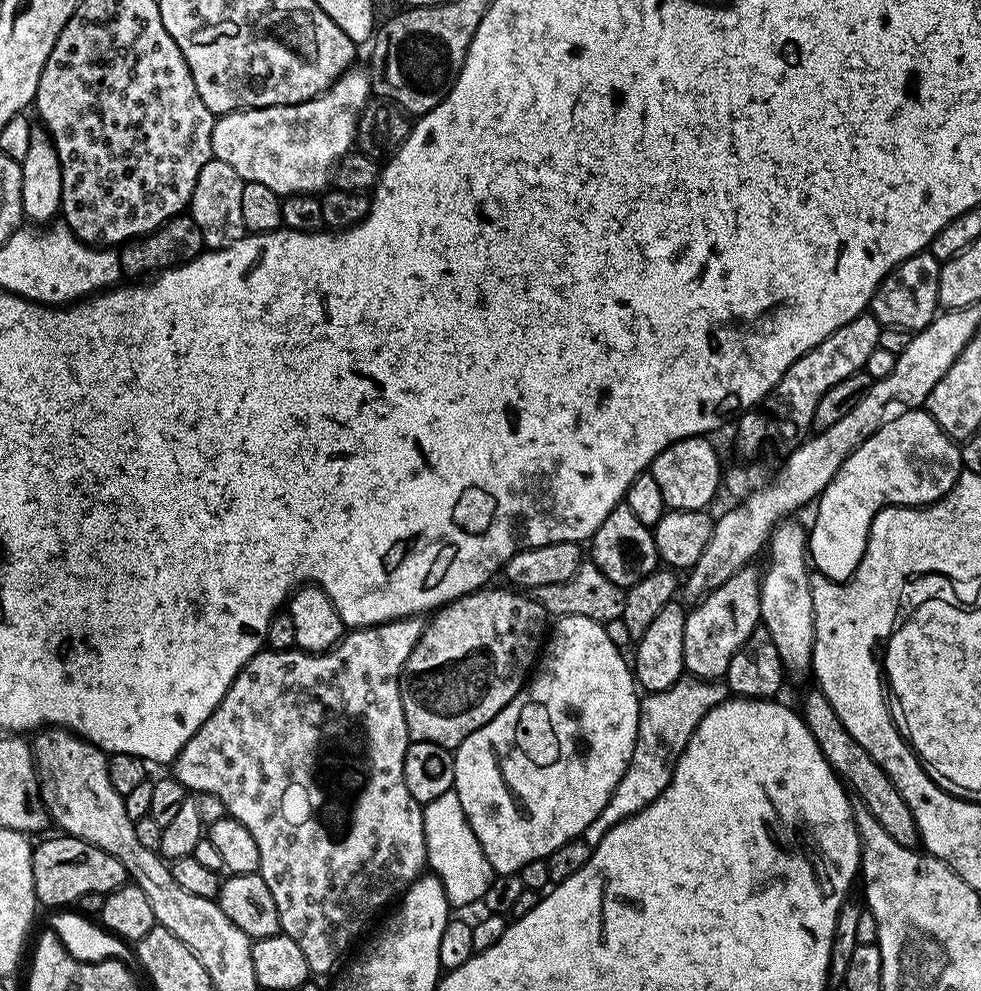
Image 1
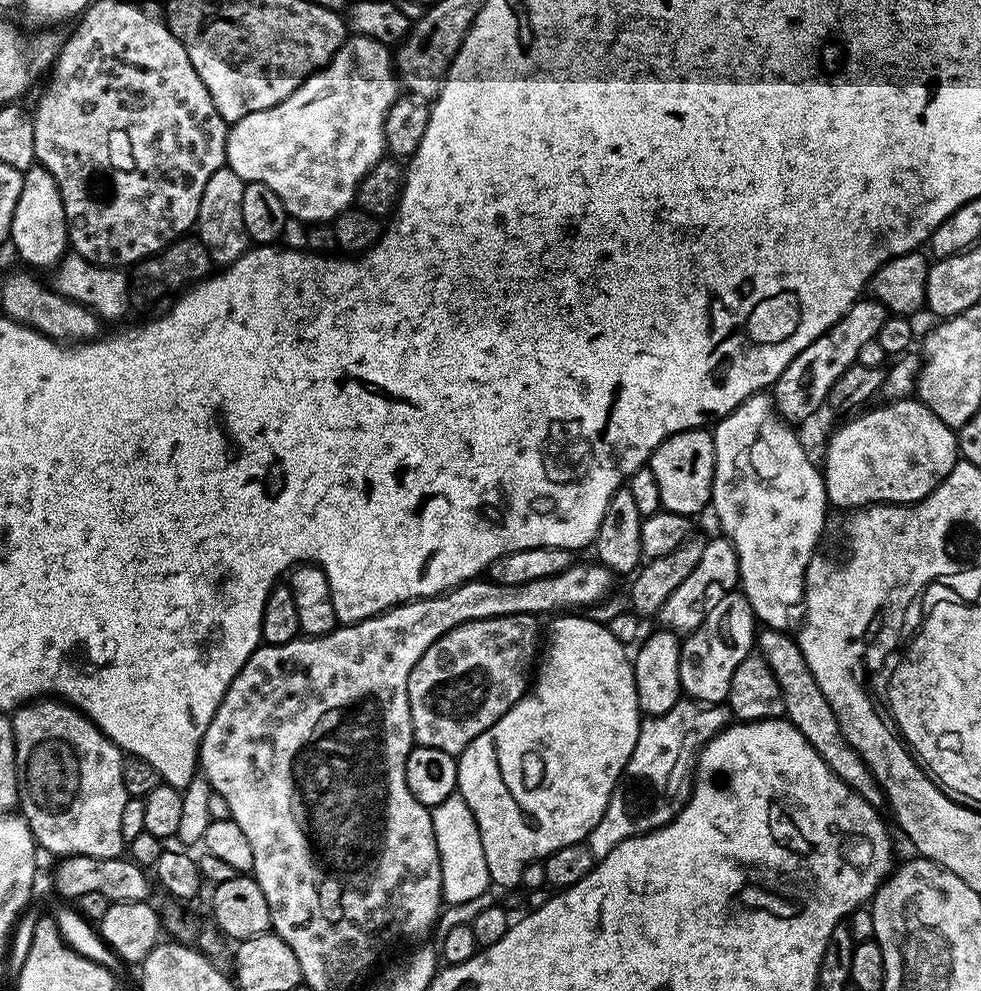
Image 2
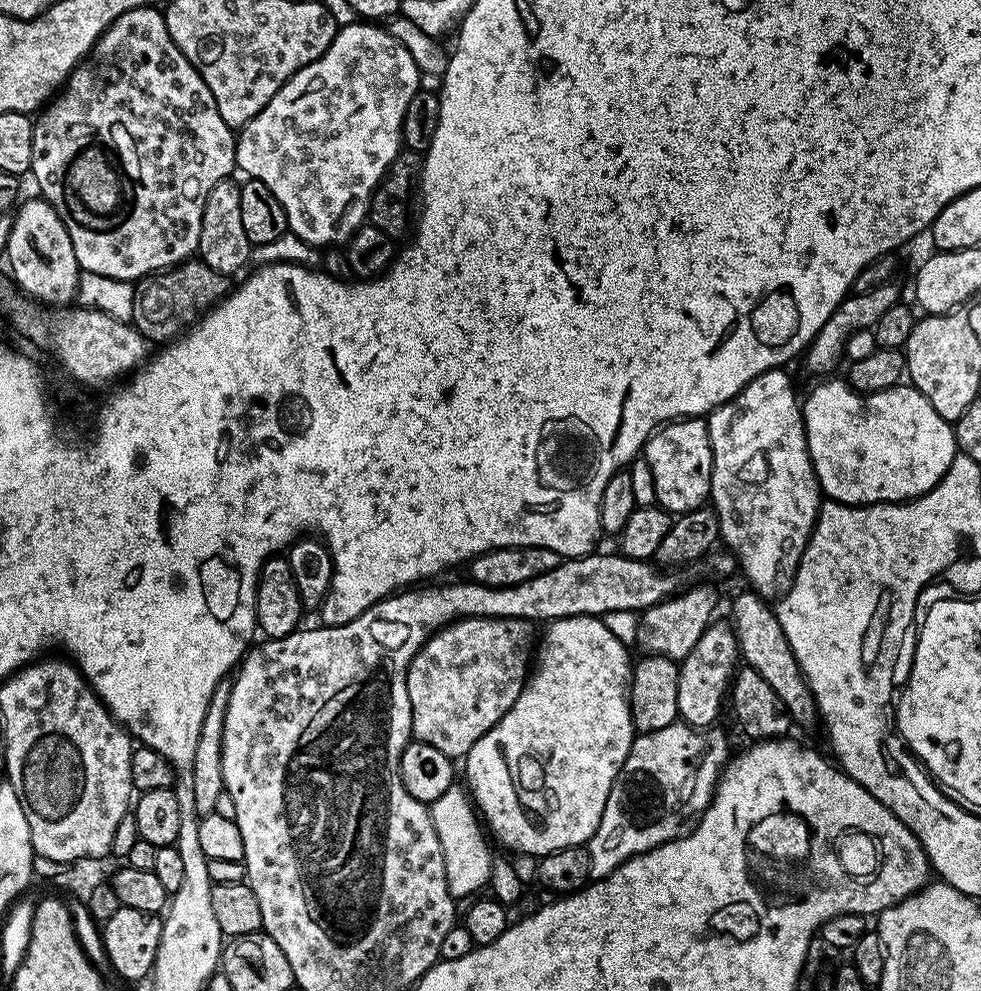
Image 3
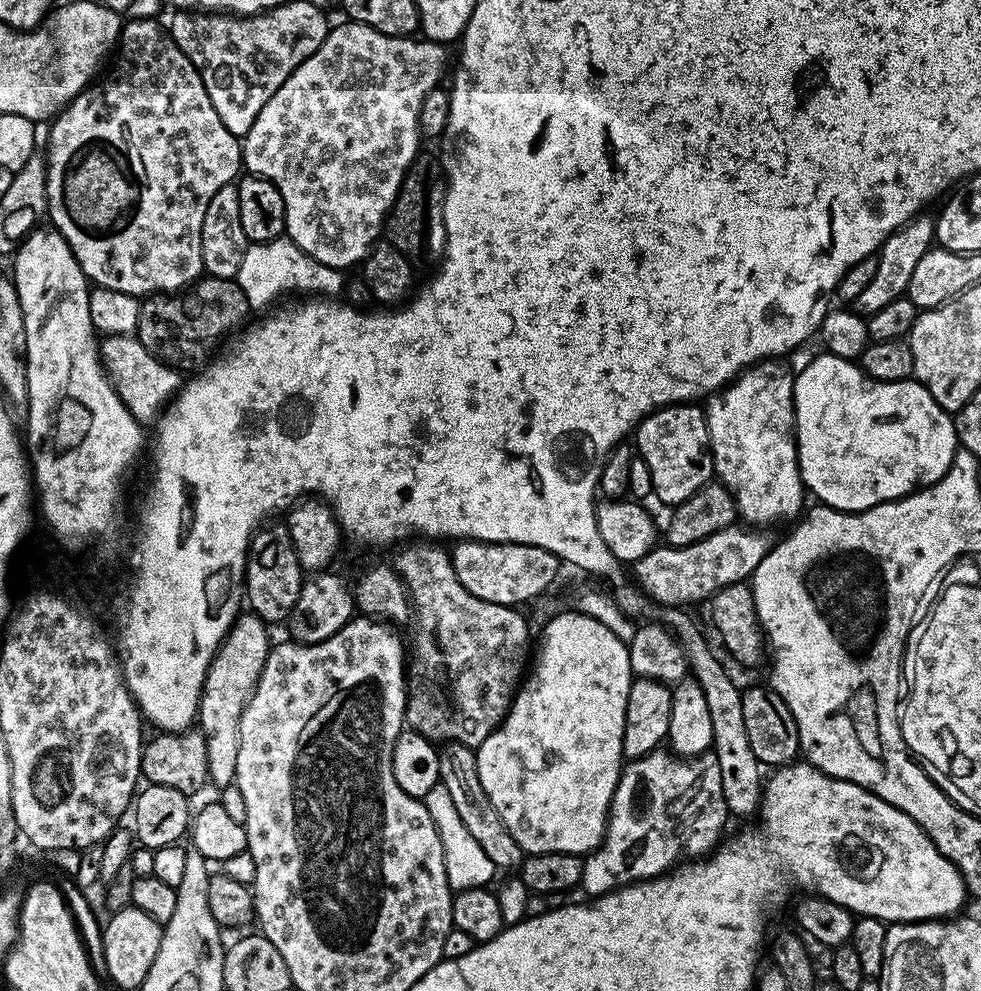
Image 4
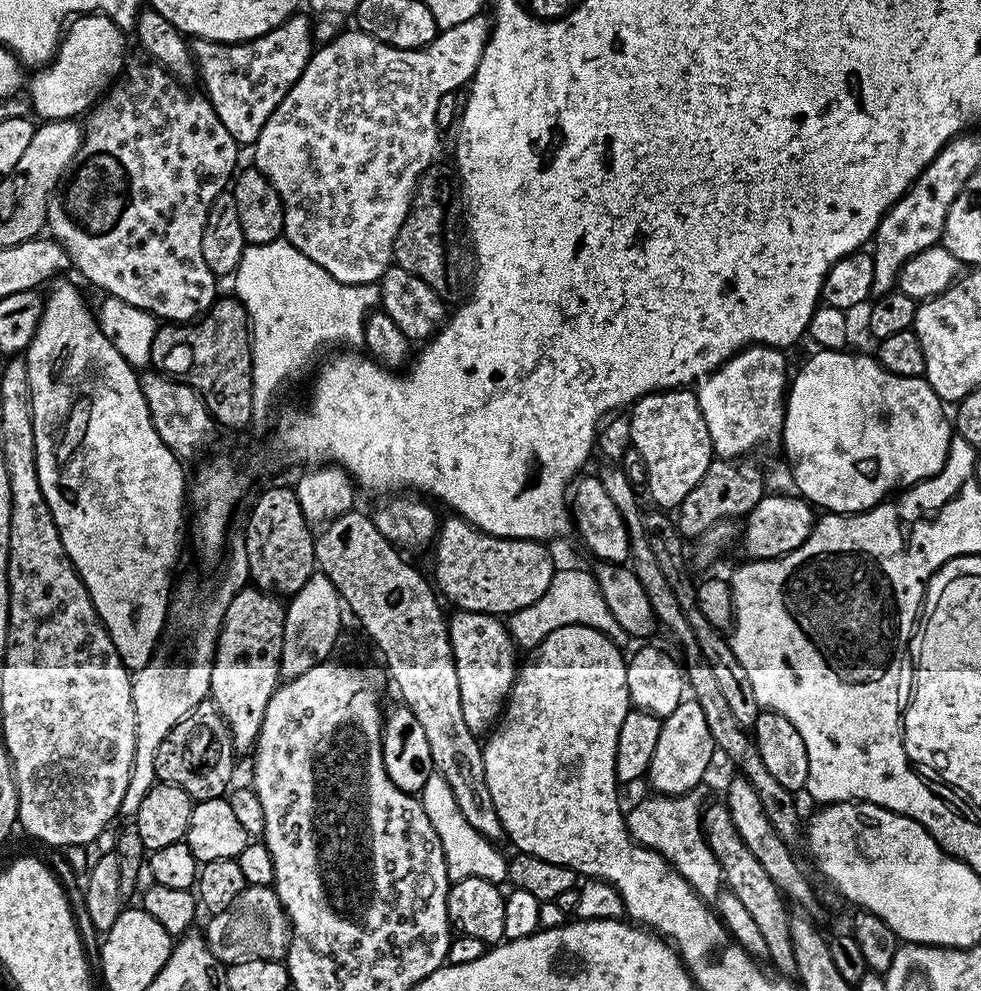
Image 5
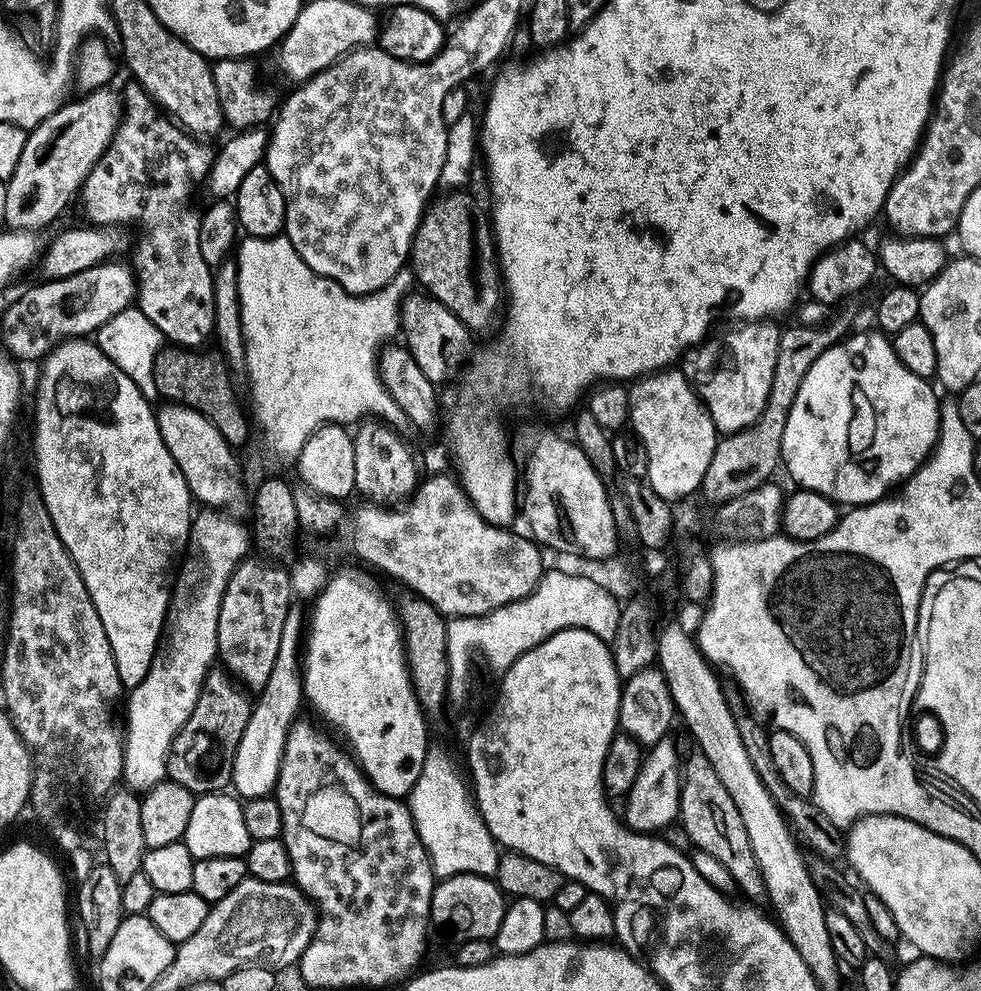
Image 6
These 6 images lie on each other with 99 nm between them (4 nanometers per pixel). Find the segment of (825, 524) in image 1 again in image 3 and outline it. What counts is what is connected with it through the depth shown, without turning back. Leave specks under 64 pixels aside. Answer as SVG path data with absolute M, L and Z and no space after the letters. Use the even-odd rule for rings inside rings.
M828 378L823 382L817 383L820 384L816 389L813 390L812 393L809 394L808 397L803 397L802 400L802 411L804 414L804 433L806 434L806 438L808 439L808 453L810 454L810 458L812 459L812 468L816 471L816 480L820 483L820 491L823 493L825 497L829 500L836 500L839 504L850 504L853 506L867 506L870 504L882 504L885 502L907 502L909 500L916 499L917 496L925 496L931 488L936 487L936 483L941 480L942 477L948 473L948 467L952 464L952 459L958 455L958 449L956 446L956 433L954 431L953 425L942 418L942 414L938 414L938 410L934 410L934 406L930 406L930 402L927 400L925 396L922 395L918 391L917 388L913 388L911 386L897 386L894 388L887 388L886 390L882 390L881 392L869 392L867 394L861 394L856 391L855 388L852 387L851 384L845 382L843 379L840 380L832 380L836 378Z

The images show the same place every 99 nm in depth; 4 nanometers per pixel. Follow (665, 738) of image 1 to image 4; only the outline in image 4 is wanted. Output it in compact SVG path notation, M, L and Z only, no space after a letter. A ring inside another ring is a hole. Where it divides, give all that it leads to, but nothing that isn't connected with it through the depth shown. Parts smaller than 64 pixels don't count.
M657 750L640 756L636 760L628 760L623 765L620 773L620 781L616 784L616 789L612 795L612 805L608 808L608 825L604 831L604 840L600 847L594 852L589 852L584 856L584 869L580 879L580 888L588 891L589 897L595 898L604 896L607 892L612 892L625 884L635 884L638 878L651 878L662 876L665 872L672 871L681 862L691 862L697 858L704 858L709 855L721 843L722 835L720 831L724 828L724 823L730 820L730 813L726 806L726 798L722 794L722 770L718 770L718 758L716 753L709 750L700 756L683 757L673 754L668 750Z

